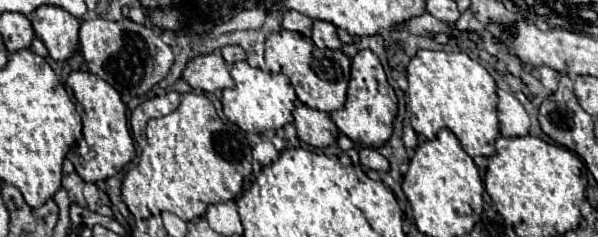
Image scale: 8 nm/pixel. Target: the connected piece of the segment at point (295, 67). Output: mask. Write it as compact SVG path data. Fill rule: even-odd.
M280 30L266 40L266 66L270 72L286 74L296 90L296 96L310 108L332 112L340 110L346 102L352 62L342 50L320 50L310 38L290 30Z

